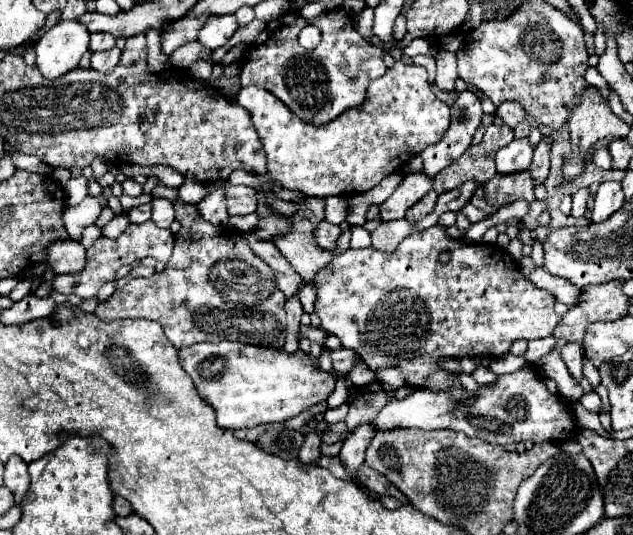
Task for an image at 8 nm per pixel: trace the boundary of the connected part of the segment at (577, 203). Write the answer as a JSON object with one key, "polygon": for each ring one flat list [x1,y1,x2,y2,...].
{"polygon":[[579,189,573,195,573,209,571,209,571,217,583,217,587,211,587,199,589,199,589,189]]}

